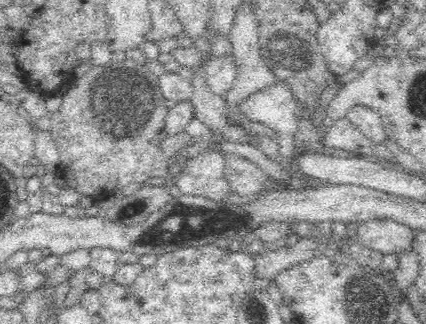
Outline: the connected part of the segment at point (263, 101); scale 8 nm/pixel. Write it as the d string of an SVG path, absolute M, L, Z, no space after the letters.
M276 79L273 85L252 94L247 100L244 100L239 105L239 112L248 121L260 124L262 130L270 129L274 131L277 134L276 141L281 148L282 154L292 156L295 147L292 144L293 136L299 125L297 100L286 80Z

